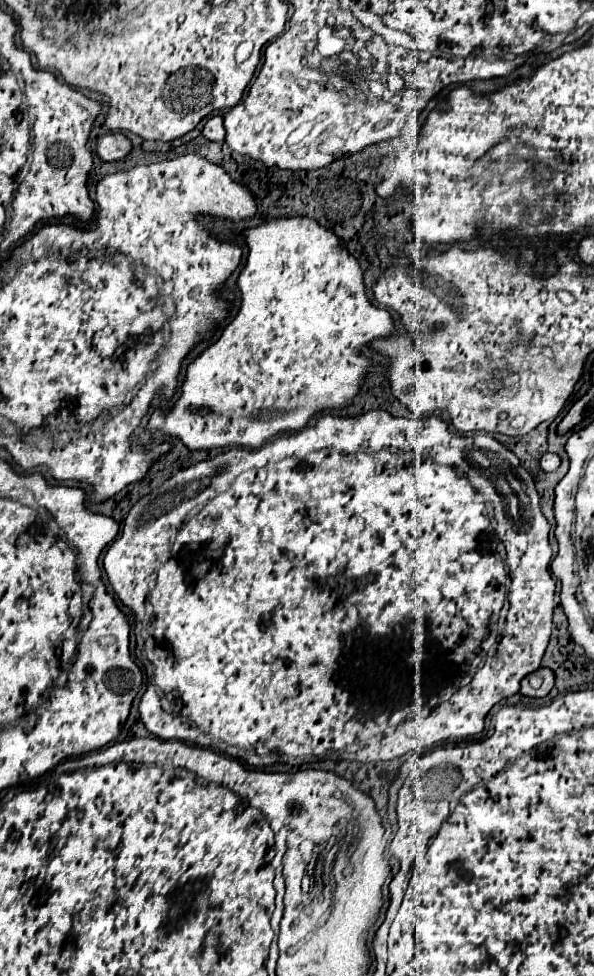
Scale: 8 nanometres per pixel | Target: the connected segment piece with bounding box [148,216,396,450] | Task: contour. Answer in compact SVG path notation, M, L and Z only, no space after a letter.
M304 216L272 218L246 230L246 244L248 264L236 282L242 300L238 314L222 330L222 336L188 366L182 396L174 408L168 414L156 410L148 422L150 430L158 428L176 436L190 450L234 444L258 448L276 434L304 428L322 410L352 404L370 368L360 350L376 338L396 334L390 312L372 306L366 298L360 264L340 248L340 238L332 230Z

